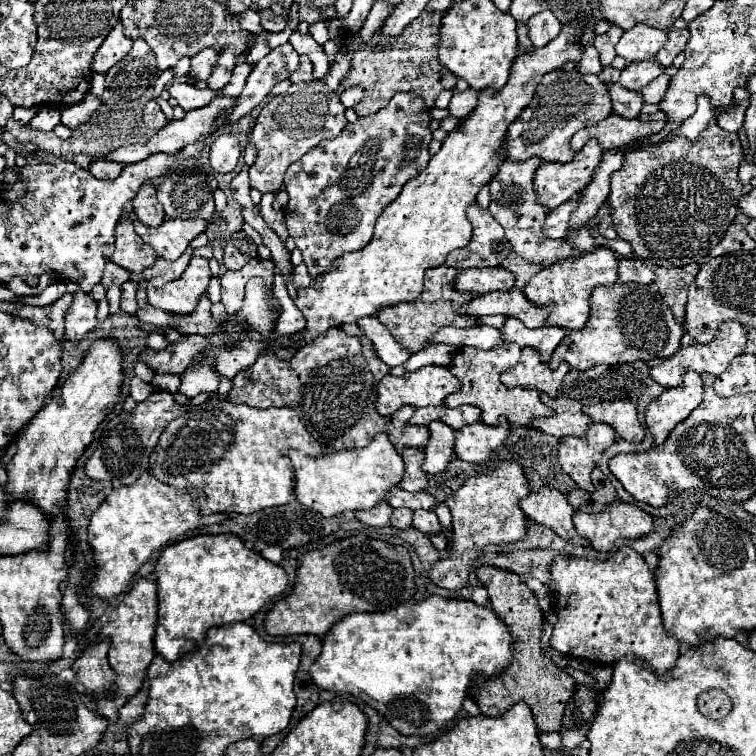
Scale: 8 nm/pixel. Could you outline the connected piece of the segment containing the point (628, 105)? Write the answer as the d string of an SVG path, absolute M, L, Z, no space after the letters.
M607 83L613 113L625 119L637 119L643 107L643 97L639 91L629 91L621 83Z

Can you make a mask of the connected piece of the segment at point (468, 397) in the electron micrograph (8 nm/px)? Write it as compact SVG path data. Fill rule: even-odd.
M513 343L505 345L505 349L487 349L487 351L473 349L473 347L457 349L449 363L449 371L461 381L461 389L455 395L449 395L443 403L447 407L459 407L463 403L471 403L471 405L479 407L481 421L485 425L495 425L497 419L503 415L503 417L507 417L509 423L523 427L523 425L529 425L539 415L549 415L549 407L543 405L537 389L529 389L529 387L509 389L499 381L499 373L513 367L519 361L519 355L521 355L521 347L513 345Z

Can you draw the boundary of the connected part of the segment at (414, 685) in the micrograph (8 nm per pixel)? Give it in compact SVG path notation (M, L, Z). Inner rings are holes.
M429 595L429 597L425 597L425 599L411 599L384 612L349 613L349 615L345 615L343 619L335 621L333 627L329 629L329 633L325 635L321 655L319 655L317 661L311 665L309 673L311 673L313 683L315 683L319 689L337 691L337 693L351 693L351 695L359 697L361 701L365 701L369 707L373 707L373 709L377 709L379 713L383 713L383 717L385 717L401 735L417 735L417 737L423 737L423 735L431 735L431 733L437 733L437 731L445 729L445 727L453 721L453 717L459 713L459 709L461 709L461 705L463 705L463 699L465 699L465 695L467 695L467 691L469 691L471 675L473 675L473 673L485 673L485 675L489 675L489 677L491 677L493 673L501 673L501 671L509 665L511 657L513 657L513 651L511 651L511 633L509 633L507 625L493 613L491 607L481 607L481 605L475 605L473 601L465 601L465 599L445 599L445 597L439 597L439 595Z

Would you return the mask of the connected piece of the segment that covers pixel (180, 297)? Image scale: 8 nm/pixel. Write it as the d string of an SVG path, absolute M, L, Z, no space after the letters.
M193 257L181 279L165 283L163 287L149 285L147 299L153 307L159 307L169 313L187 315L197 307L199 297L205 293L209 279L211 273L209 273L207 259Z

